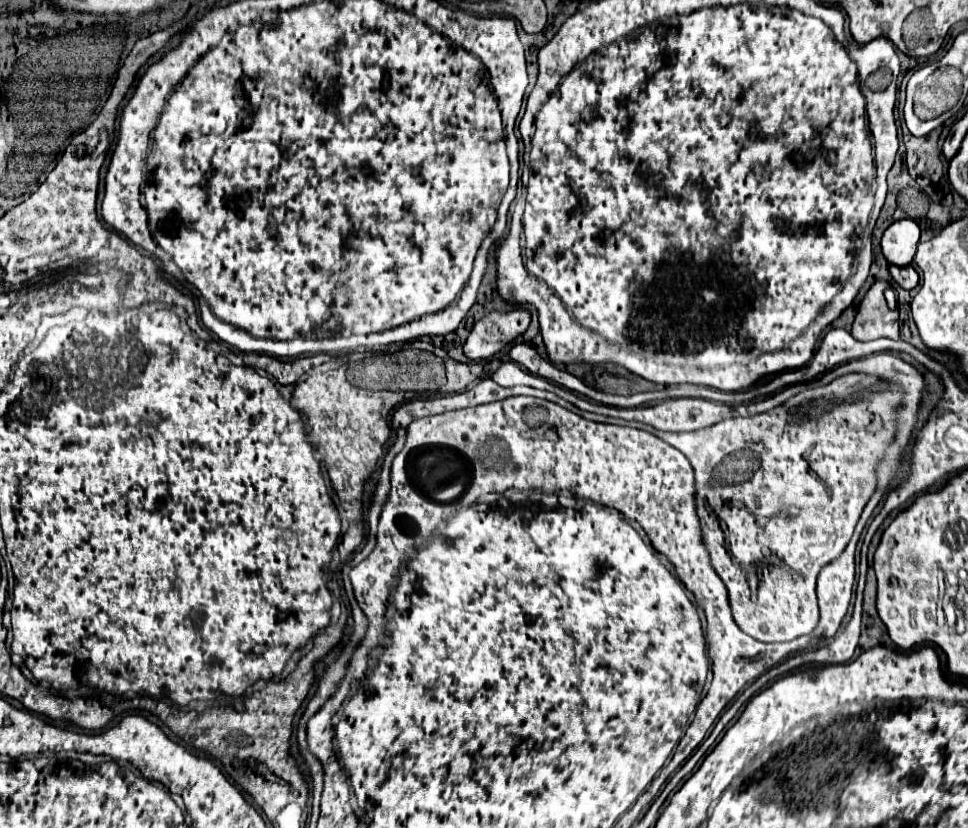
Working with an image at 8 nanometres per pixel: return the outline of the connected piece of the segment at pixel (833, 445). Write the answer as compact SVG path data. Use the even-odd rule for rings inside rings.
M847 374L847 376L843 376L843 378L833 380L833 382L827 384L827 386L819 386L819 388L813 388L813 390L805 390L803 394L797 394L795 398L791 398L789 402L785 402L783 406L777 406L775 410L769 410L769 412L765 412L765 414L747 416L747 418L741 418L741 416L739 416L739 418L727 418L725 422L719 422L719 424L709 426L709 428L703 428L703 430L695 430L695 432L659 432L659 430L655 430L655 428L649 425L644 425L645 430L653 432L655 436L659 436L661 440L665 440L667 444L671 444L671 446L675 446L677 450L681 450L681 452L687 456L687 460L691 462L693 472L695 472L697 516L699 516L699 522L701 522L701 534L703 534L705 548L707 548L707 552L709 552L709 556L711 556L711 566L713 566L713 570L717 570L717 576L723 580L723 584L725 584L725 588L727 588L727 592L729 592L729 606L731 606L731 614L733 614L735 624L737 624L745 634L749 634L751 638L755 638L755 640L759 640L759 642L787 642L787 640L793 640L793 638L811 634L813 628L817 626L817 620L819 620L819 608L817 608L817 596L815 596L815 580L817 580L817 574L819 574L819 570L821 570L827 562L835 560L835 558L841 554L841 550L845 550L847 542L851 540L853 528L855 528L855 524L857 524L857 520L859 520L859 516L861 516L861 512L863 512L863 506L867 504L869 496L871 496L873 490L875 490L875 464L883 458L885 448L891 444L891 440L893 440L893 436L895 436L895 412L897 412L897 406L899 406L899 392L897 392L895 386L881 384L881 382L877 382L875 378L863 376L863 374ZM717 466L719 466L719 472L725 476L725 482L741 482L741 484L725 484L725 482L719 482L717 476L715 476L715 468L717 468ZM735 502L737 502L737 508L739 508L739 510L731 510L731 518L727 518L727 534L733 536L733 540L731 540L731 542L733 542L733 544L731 544L731 554L729 554L729 552L727 552L727 546L725 546L725 530L721 528L721 522L725 522L723 510L727 512L729 508L735 506ZM745 504L747 504L747 510L749 510L753 516L765 518L763 530L765 530L767 538L765 538L765 534L763 534L763 530L761 530L761 526L759 526L759 520L757 520L757 526L751 530L751 534L745 534L745 536L739 536L739 534L737 534L737 526L743 526L743 522L745 522L745 518L747 518L747 514L749 514L747 510L743 510ZM769 546L771 546L771 560L767 560L765 566L763 566L763 572L761 572L761 578L759 578L759 586L757 586L757 594L755 594L755 598L753 598L753 594L751 594L751 590L749 590L749 584L747 584L747 574L731 560L731 556L735 556L735 560L741 562L741 564L757 564L757 562L761 562L763 558L769 558Z

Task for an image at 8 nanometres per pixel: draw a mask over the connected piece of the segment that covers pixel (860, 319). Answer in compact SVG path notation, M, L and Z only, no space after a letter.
M877 280L871 286L871 290L865 294L851 330L851 334L857 340L877 340L877 338L899 340L897 310L891 310L887 306L887 300L885 300L887 288L889 288L889 282Z

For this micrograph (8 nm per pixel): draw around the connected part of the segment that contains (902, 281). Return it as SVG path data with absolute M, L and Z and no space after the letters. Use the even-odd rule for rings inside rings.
M889 266L889 274L905 290L913 290L917 286L917 282L919 282L919 276L917 276L917 272L915 272L913 266L905 266L905 268Z

